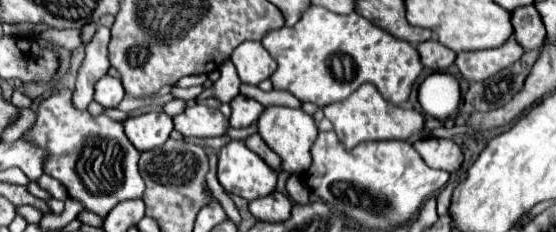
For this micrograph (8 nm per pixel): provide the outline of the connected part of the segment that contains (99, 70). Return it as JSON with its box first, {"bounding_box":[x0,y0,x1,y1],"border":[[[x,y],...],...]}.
{"bounding_box":[73,26,111,112],"border":[[[99,26],[93,40],[87,44],[85,60],[83,60],[83,66],[79,70],[79,78],[77,78],[77,88],[73,92],[73,106],[81,112],[85,112],[89,102],[93,100],[95,82],[101,80],[107,74],[107,70],[111,68],[111,64],[107,60],[109,38],[111,38],[109,28]]]}

